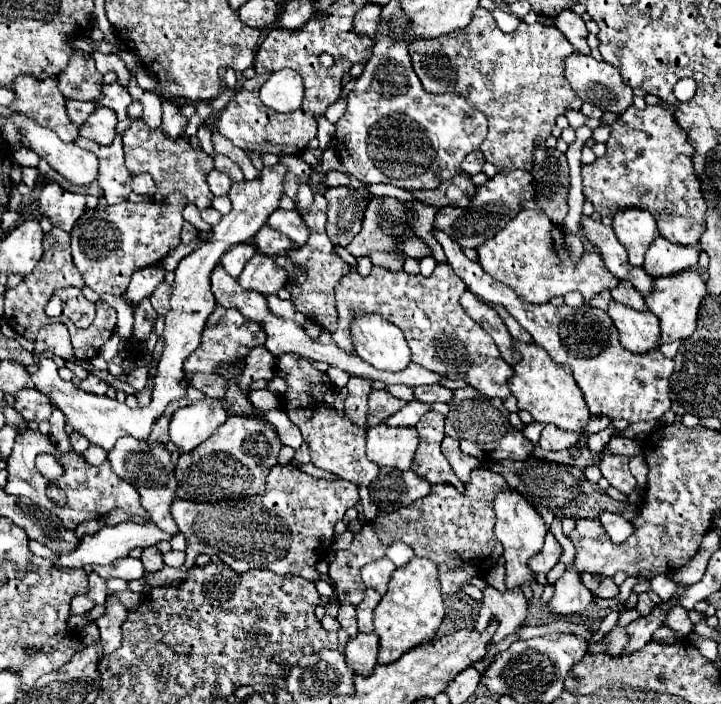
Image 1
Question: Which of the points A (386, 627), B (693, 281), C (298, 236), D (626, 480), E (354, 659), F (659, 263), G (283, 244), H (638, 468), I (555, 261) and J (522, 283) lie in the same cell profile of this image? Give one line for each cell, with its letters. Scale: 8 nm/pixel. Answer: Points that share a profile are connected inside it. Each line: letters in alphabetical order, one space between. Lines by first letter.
A
B
C
D
E
F
G
H
I J

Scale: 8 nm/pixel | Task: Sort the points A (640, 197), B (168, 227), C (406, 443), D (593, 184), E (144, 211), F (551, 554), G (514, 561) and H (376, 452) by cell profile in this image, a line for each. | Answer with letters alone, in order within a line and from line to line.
A D
B E
C H
F
G

